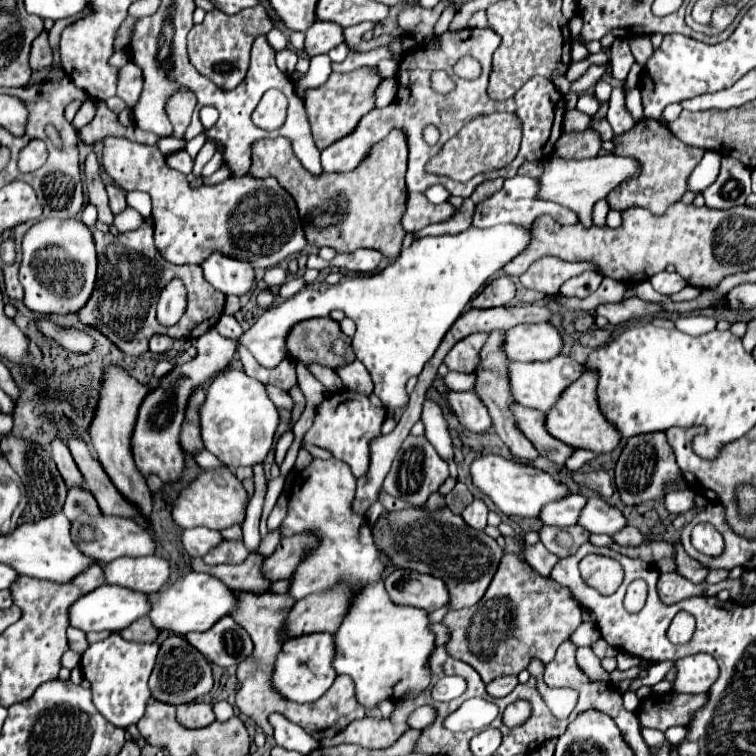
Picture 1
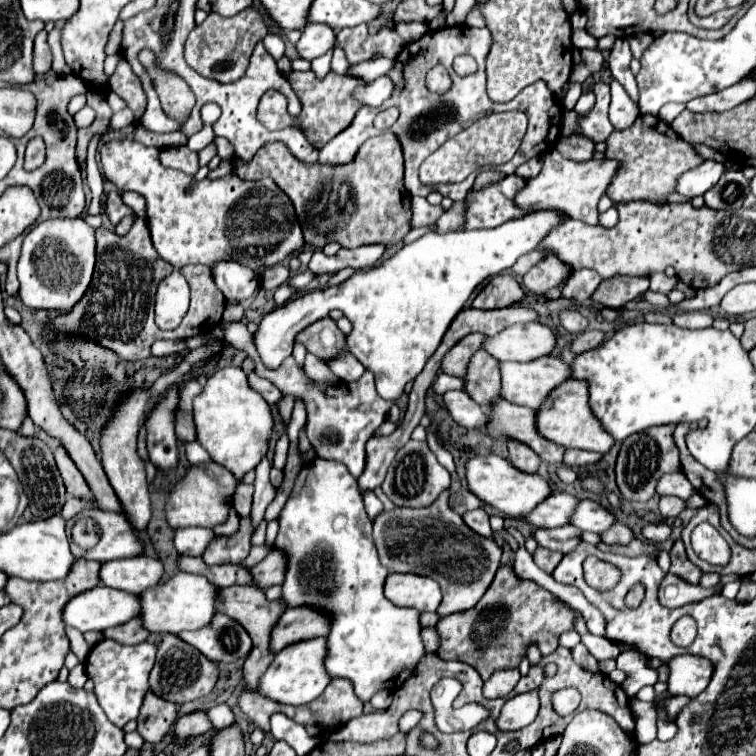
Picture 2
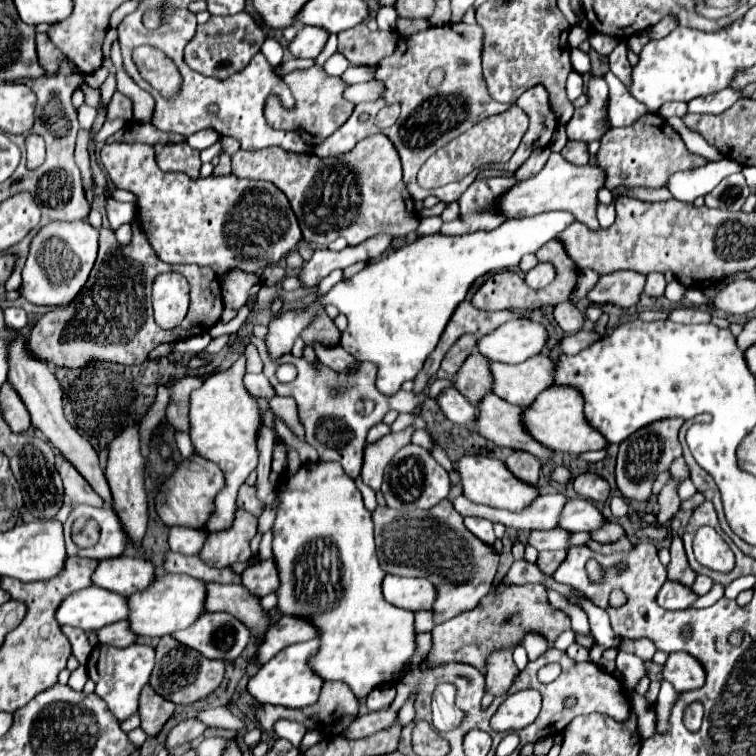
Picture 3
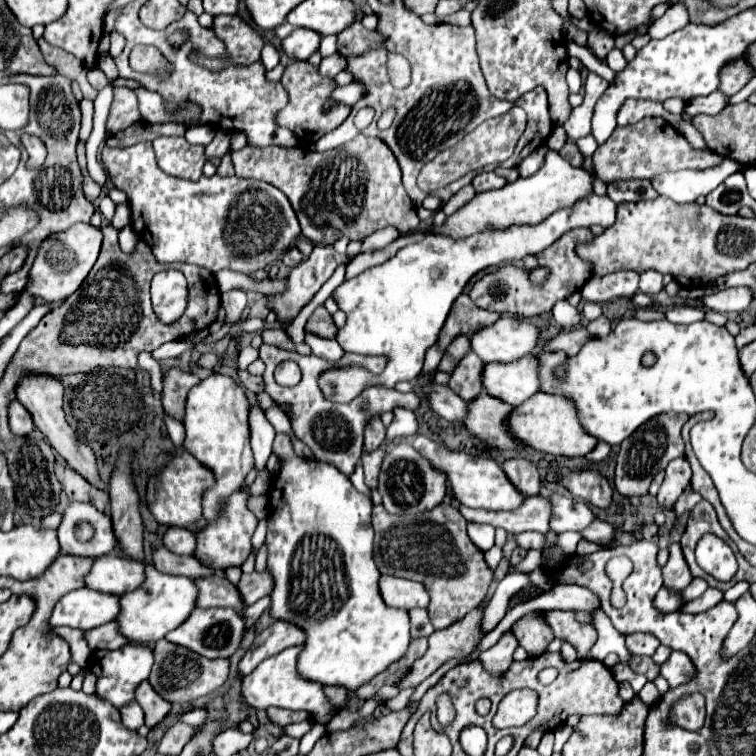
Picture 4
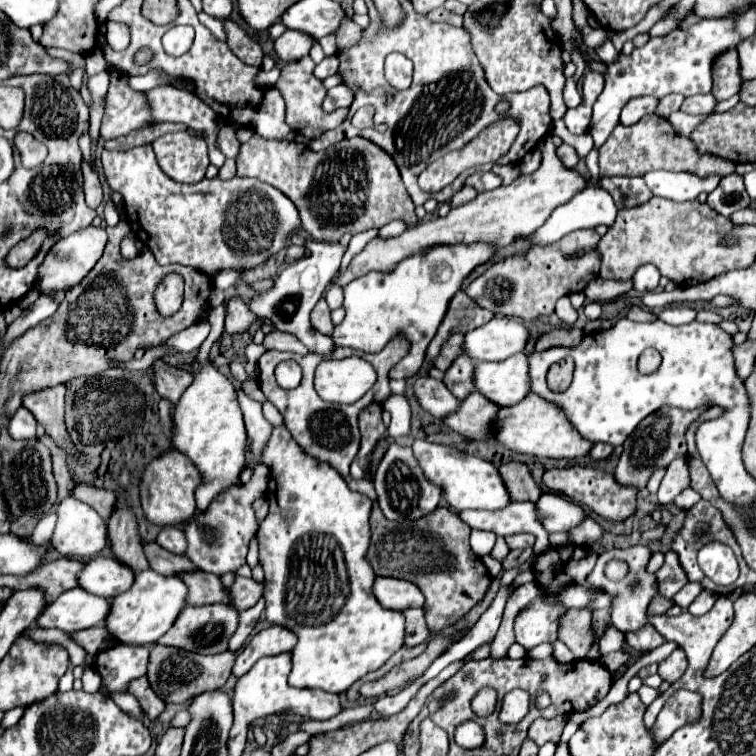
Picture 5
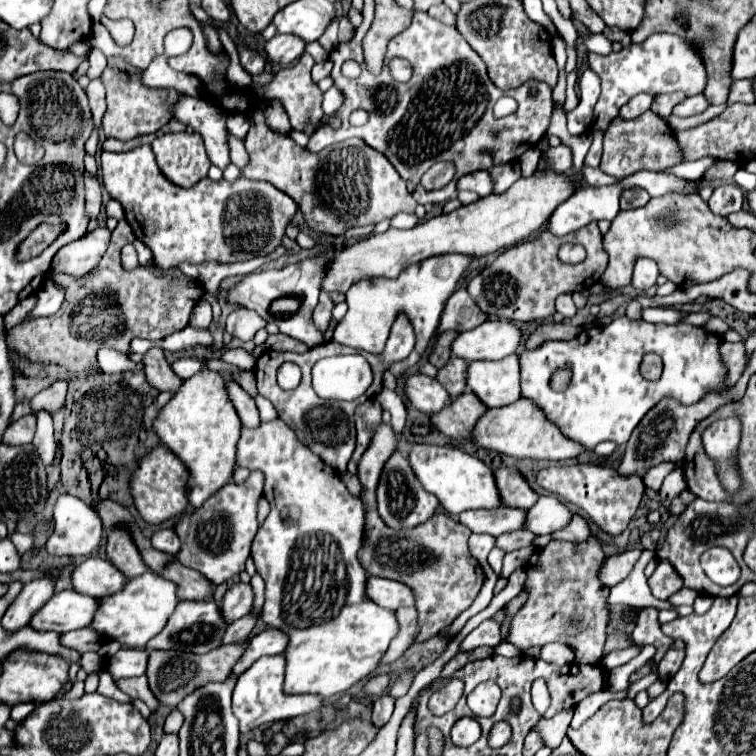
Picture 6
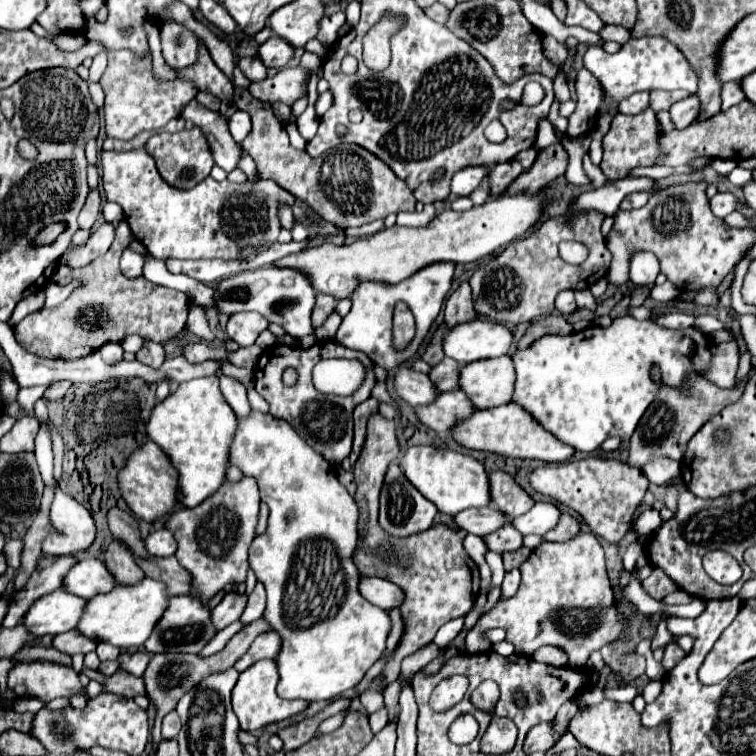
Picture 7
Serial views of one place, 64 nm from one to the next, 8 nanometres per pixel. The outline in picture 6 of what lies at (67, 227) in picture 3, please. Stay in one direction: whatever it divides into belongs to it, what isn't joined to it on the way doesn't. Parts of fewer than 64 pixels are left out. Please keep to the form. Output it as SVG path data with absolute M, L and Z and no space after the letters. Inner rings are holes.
M100 226L90 234L86 234L84 238L74 240L70 246L60 248L60 252L54 256L52 270L66 272L72 276L86 274L104 256L108 242L110 242L110 230L108 226Z

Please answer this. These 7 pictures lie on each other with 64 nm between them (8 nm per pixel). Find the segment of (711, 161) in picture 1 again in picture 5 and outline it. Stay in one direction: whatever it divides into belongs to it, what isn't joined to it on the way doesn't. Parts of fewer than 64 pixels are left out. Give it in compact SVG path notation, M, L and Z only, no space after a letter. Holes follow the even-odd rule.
M664 170L646 172L642 178L654 196L670 198L676 202L694 200L698 198L700 192L712 192L720 182L718 176L700 178L692 172L664 172Z

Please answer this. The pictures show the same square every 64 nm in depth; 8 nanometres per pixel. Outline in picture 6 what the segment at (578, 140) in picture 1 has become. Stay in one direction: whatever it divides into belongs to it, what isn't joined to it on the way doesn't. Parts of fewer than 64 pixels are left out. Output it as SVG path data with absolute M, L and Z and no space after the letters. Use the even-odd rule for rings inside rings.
M564 144L556 146L556 148L548 148L548 152L542 154L538 170L546 170L552 168L554 172L568 172L572 168L572 152L570 148L566 148Z

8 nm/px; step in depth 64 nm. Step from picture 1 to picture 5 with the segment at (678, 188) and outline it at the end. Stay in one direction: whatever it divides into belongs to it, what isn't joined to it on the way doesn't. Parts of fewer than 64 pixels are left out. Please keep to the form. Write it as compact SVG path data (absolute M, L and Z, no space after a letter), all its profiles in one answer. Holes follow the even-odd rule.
M656 114L644 116L636 124L624 126L618 124L608 140L600 146L600 174L602 176L642 176L650 170L692 170L698 176L730 176L736 170L734 162L726 162L722 158L710 154L696 154L694 146L686 136L674 132L666 118Z

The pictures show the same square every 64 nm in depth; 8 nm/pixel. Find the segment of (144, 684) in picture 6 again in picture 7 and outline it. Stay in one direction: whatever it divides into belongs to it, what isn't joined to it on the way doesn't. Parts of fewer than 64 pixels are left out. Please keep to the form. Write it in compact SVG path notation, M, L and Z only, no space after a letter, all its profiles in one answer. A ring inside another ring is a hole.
M82 668L82 674L86 674L90 680L96 680L100 682L108 692L114 692L114 694L122 694L126 698L134 698L138 694L146 694L144 692L144 680L138 678L138 676L132 676L128 672L116 672L112 676L104 676L102 672L98 670L90 670L90 668Z

